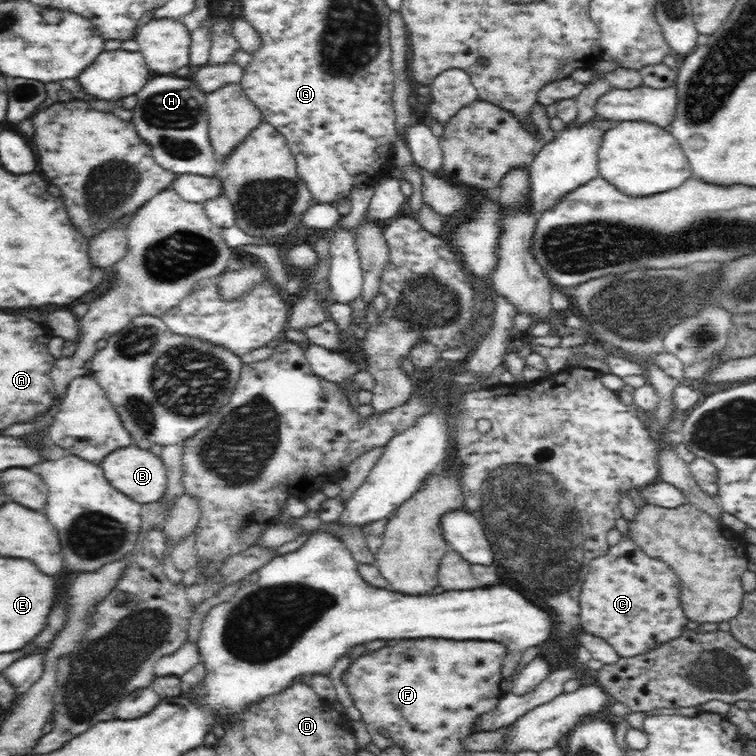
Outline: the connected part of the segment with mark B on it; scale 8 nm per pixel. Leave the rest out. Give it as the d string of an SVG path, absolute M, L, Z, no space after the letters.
M128 446L128 448L108 454L108 458L104 458L104 462L102 462L102 468L104 468L108 482L116 490L143 506L160 501L167 490L167 472L163 460L136 446Z

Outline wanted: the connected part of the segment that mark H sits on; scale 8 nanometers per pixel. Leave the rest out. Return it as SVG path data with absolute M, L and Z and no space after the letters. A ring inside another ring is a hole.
M158 75L149 80L140 92L136 94L138 104L134 108L132 122L140 134L140 138L150 144L154 160L164 168L176 175L198 174L199 176L216 177L219 164L213 152L209 138L209 125L207 114L207 93L196 86L194 80L184 79L172 75Z

